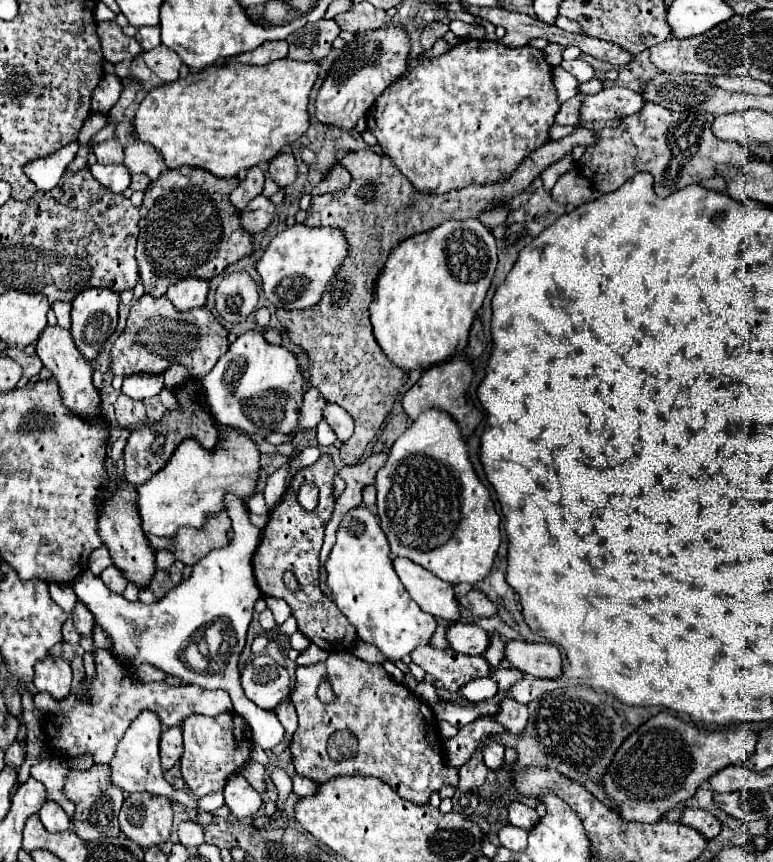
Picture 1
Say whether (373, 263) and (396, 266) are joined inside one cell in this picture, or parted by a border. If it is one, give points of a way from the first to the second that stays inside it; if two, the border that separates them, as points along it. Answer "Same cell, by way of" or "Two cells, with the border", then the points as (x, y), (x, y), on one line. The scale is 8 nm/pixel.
Two cells, with the border (370, 318), (369, 306), (375, 295), (376, 281), (387, 263), (389, 254), (395, 248), (400, 247), (401, 242), (435, 228)

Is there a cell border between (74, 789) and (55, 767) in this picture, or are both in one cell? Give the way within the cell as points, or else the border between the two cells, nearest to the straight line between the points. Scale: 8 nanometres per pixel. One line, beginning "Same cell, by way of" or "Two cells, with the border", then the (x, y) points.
Two cells, with the border (70, 769), (66, 775), (61, 792), (65, 798), (75, 803), (76, 810), (74, 821), (72, 821)

